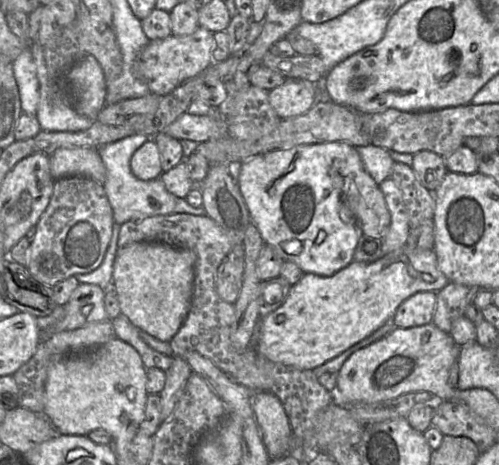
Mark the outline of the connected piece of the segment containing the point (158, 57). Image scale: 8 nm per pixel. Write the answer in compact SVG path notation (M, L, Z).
M198 27L190 35L171 34L164 39L152 40L139 55L137 75L145 81L152 93L161 96L168 95L180 84L200 75L214 63L213 49L214 33L203 27Z

